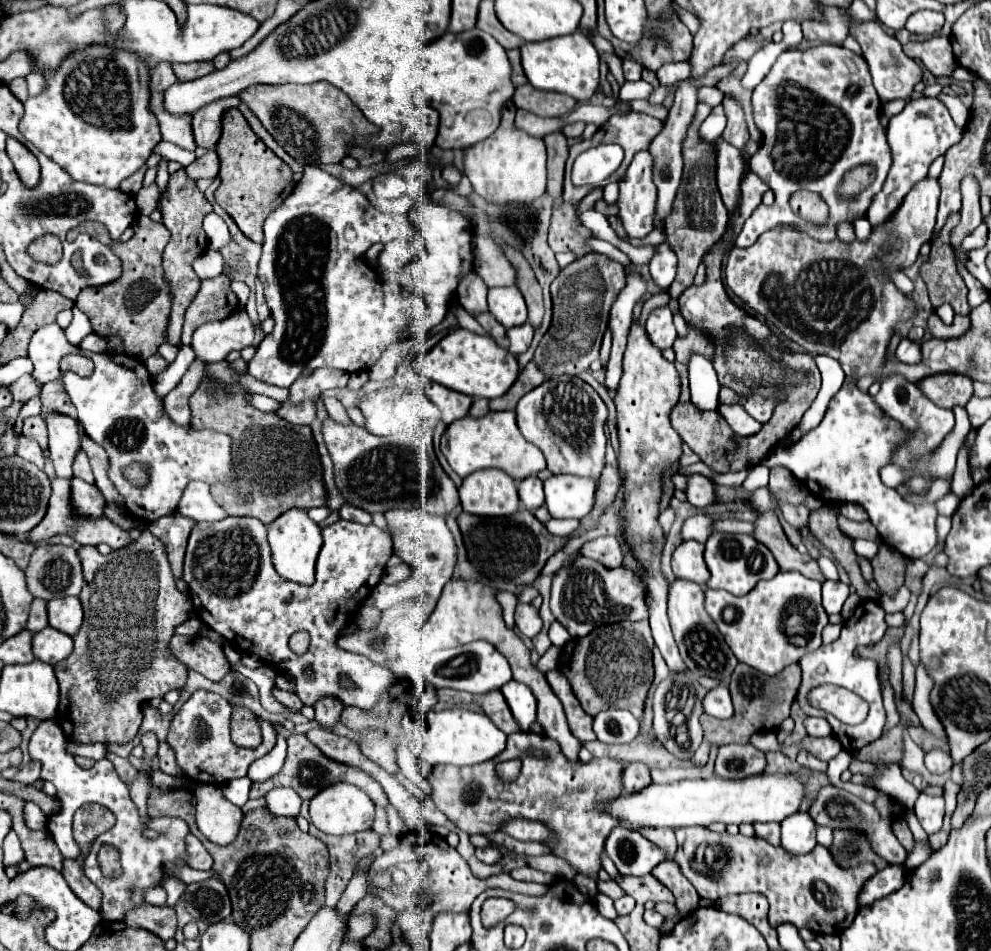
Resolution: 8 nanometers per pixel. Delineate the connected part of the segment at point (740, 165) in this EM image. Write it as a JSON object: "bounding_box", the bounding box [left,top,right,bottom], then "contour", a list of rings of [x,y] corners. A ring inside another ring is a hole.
{"bounding_box":[716,137,750,211],"contour":[[[722,137],[716,139],[716,161],[718,161],[718,173],[716,173],[718,189],[726,209],[730,211],[734,209],[734,205],[738,205],[740,183],[750,171],[750,165],[748,159],[742,157],[740,149],[734,149]]]}

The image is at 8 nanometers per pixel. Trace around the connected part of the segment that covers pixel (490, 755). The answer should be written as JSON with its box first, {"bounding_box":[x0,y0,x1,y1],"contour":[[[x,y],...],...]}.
{"bounding_box":[422,709,506,765],"contour":[[[444,709],[430,711],[426,715],[426,733],[422,739],[422,757],[430,765],[450,763],[450,765],[476,765],[494,759],[506,747],[506,735],[484,715],[468,709]]]}

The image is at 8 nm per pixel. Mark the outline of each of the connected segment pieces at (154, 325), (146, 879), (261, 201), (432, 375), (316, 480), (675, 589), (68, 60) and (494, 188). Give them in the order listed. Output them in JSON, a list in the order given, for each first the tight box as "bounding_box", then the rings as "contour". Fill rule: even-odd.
[{"bounding_box":[78,215,170,359],"contour":[[[140,215],[136,221],[134,221],[134,235],[132,239],[126,242],[114,242],[109,241],[109,238],[98,237],[98,240],[106,245],[109,245],[114,249],[114,253],[122,259],[122,277],[110,285],[104,285],[104,287],[90,287],[90,289],[84,289],[78,297],[78,309],[84,311],[92,323],[92,329],[96,335],[100,337],[120,337],[122,341],[122,347],[128,355],[134,355],[134,357],[142,357],[142,359],[148,359],[152,355],[158,353],[158,347],[162,343],[166,343],[166,325],[168,325],[168,319],[170,319],[170,287],[166,285],[166,279],[164,279],[164,269],[162,269],[162,251],[170,239],[170,231],[162,225],[162,223],[154,223],[150,217],[144,217]]]},{"bounding_box":[30,721,190,921],"contour":[[[44,721],[32,735],[30,739],[30,757],[32,759],[38,759],[42,763],[42,779],[50,781],[56,785],[58,793],[56,793],[56,799],[60,801],[60,809],[48,817],[48,831],[50,835],[54,837],[60,853],[64,855],[64,859],[76,859],[80,855],[80,849],[72,837],[72,817],[74,817],[74,811],[78,807],[82,807],[84,803],[98,803],[98,805],[104,805],[108,811],[114,813],[116,817],[116,825],[102,833],[88,857],[84,859],[82,863],[82,871],[84,875],[104,893],[104,901],[102,901],[102,913],[106,915],[106,921],[122,921],[124,913],[128,909],[132,909],[134,905],[140,905],[144,903],[144,897],[142,897],[142,891],[146,887],[156,887],[156,885],[162,885],[162,881],[166,877],[170,877],[168,873],[168,863],[170,861],[176,861],[176,863],[186,863],[186,845],[184,845],[184,837],[190,833],[188,831],[188,825],[186,821],[182,819],[174,819],[174,817],[160,817],[160,819],[150,819],[148,821],[148,827],[150,829],[160,829],[160,835],[158,839],[144,839],[140,835],[142,831],[142,821],[138,817],[138,811],[130,799],[130,793],[126,789],[126,785],[120,781],[120,777],[116,775],[116,769],[114,765],[108,761],[108,759],[100,759],[96,761],[96,765],[92,769],[80,769],[76,763],[74,763],[74,757],[66,753],[64,745],[66,745],[66,737],[62,733],[62,729],[58,725],[54,725],[52,721]],[[102,845],[110,845],[110,847],[116,847],[118,853],[120,853],[120,867],[122,867],[122,873],[116,875],[116,877],[106,877],[100,869],[100,863],[98,863],[98,851]]]},{"bounding_box":[216,109,292,243],"contour":[[[228,109],[228,113],[224,113],[222,137],[216,151],[220,157],[220,187],[216,189],[216,201],[248,239],[262,243],[264,219],[292,193],[292,169],[256,137],[238,109]]]},{"bounding_box":[414,329,518,399],"contour":[[[454,329],[432,351],[416,357],[414,369],[434,383],[440,383],[470,397],[486,399],[504,395],[518,377],[518,361],[508,349],[498,347],[488,335],[476,335],[466,329]]]},{"bounding_box":[190,375,326,525],"contour":[[[210,375],[204,377],[202,385],[190,397],[194,429],[216,429],[228,433],[234,441],[232,455],[240,475],[240,493],[232,493],[226,487],[214,485],[212,497],[220,507],[232,515],[248,515],[260,519],[264,525],[278,519],[288,509],[312,509],[326,503],[326,491],[322,485],[322,467],[316,453],[316,443],[310,427],[290,425],[278,415],[262,413],[250,405],[250,391],[240,383],[224,385]],[[210,389],[224,389],[226,397],[210,397]]]},{"bounding_box":[668,579,738,683],"contour":[[[674,579],[670,583],[670,593],[668,593],[668,617],[680,655],[686,667],[690,669],[690,673],[706,675],[728,683],[734,667],[738,665],[738,659],[734,657],[722,633],[718,633],[718,627],[704,609],[704,589],[698,583],[690,583],[686,579]]]},{"bounding_box":[20,41,162,189],"contour":[[[112,41],[104,45],[86,45],[62,59],[58,69],[46,71],[46,89],[24,103],[24,117],[20,121],[22,135],[34,143],[46,157],[56,161],[66,173],[78,181],[118,189],[120,181],[130,177],[146,163],[154,147],[162,141],[158,121],[148,109],[150,101],[150,71],[138,57],[124,53]]]},{"bounding_box":[464,101,546,203],"contour":[[[508,101],[502,107],[502,118],[500,127],[496,133],[492,133],[488,139],[480,141],[478,145],[472,145],[464,151],[464,173],[470,179],[474,191],[484,197],[490,203],[526,203],[538,199],[546,191],[546,147],[540,137],[530,137],[528,133],[514,127],[516,109]]]}]

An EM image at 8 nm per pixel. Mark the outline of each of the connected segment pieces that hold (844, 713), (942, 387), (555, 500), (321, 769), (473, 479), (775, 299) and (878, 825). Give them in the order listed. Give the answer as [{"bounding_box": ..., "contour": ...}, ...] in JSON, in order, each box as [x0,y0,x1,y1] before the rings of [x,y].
[{"bounding_box":[808,685,868,725],"contour":[[[822,685],[814,687],[808,693],[808,703],[816,709],[822,709],[842,723],[856,725],[866,719],[868,713],[868,703],[862,701],[856,693],[850,693],[848,689],[834,687],[834,685]]]},{"bounding_box":[918,373,972,409],"contour":[[[954,373],[926,377],[922,383],[918,383],[918,387],[932,403],[944,409],[952,409],[956,405],[964,407],[972,397],[972,381],[964,375]]]},{"bounding_box":[544,475,596,519],"contour":[[[550,475],[544,481],[546,507],[552,517],[582,519],[594,505],[596,485],[588,477]]]},{"bounding_box":[250,735,388,807],"contour":[[[288,735],[288,755],[286,755],[286,761],[284,761],[284,767],[270,779],[262,781],[262,783],[254,783],[252,789],[250,789],[250,799],[258,799],[258,797],[264,797],[270,789],[274,787],[292,787],[302,799],[312,799],[320,789],[332,785],[332,783],[352,783],[356,787],[360,787],[376,805],[384,807],[388,803],[388,797],[384,793],[384,789],[370,777],[366,775],[364,771],[360,769],[354,769],[354,767],[348,767],[348,765],[342,765],[342,763],[336,763],[332,759],[328,759],[326,755],[322,755],[318,751],[316,745],[312,745],[306,735]]]},{"bounding_box":[460,469,518,515],"contour":[[[482,469],[468,475],[460,485],[462,509],[472,515],[510,515],[518,511],[514,479],[500,469]]]},{"bounding_box":[724,179,938,379],"contour":[[[922,179],[906,195],[896,215],[888,223],[880,225],[880,229],[872,229],[870,239],[864,243],[854,241],[846,245],[838,239],[832,243],[820,243],[788,227],[776,227],[772,231],[766,231],[762,233],[762,237],[758,237],[754,245],[746,249],[732,247],[724,271],[726,287],[736,297],[740,297],[746,307],[750,307],[766,321],[774,323],[782,331],[782,335],[798,343],[802,349],[814,355],[830,355],[838,359],[846,375],[854,379],[860,379],[864,375],[878,375],[886,361],[886,349],[894,333],[894,325],[902,319],[916,317],[914,303],[894,287],[894,283],[882,273],[882,267],[900,271],[900,267],[908,267],[916,261],[922,243],[932,239],[938,213],[938,197],[938,181]]]},{"bounding_box":[808,785,908,865],"contour":[[[832,785],[822,787],[816,795],[816,799],[812,801],[808,813],[810,813],[810,817],[814,819],[816,825],[826,825],[830,829],[858,829],[858,831],[866,833],[872,841],[872,849],[880,857],[884,857],[890,865],[904,865],[904,861],[908,857],[906,849],[900,845],[900,841],[892,833],[892,823],[882,819],[874,805],[862,801],[860,797],[856,797],[856,795],[852,795],[844,789],[838,789],[838,787],[832,787]]]}]

